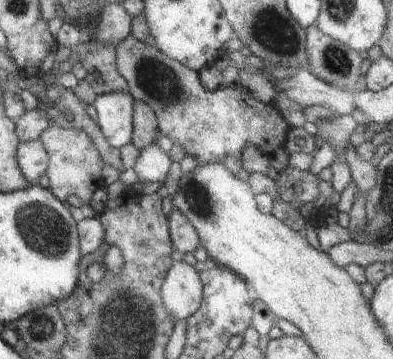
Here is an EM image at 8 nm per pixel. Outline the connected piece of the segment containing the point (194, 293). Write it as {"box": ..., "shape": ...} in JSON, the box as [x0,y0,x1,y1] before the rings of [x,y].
{"box":[161,261,203,320],"shape":[[[174,261],[165,275],[161,296],[166,309],[177,320],[187,319],[198,311],[203,300],[203,285],[199,272],[184,261]]]}

